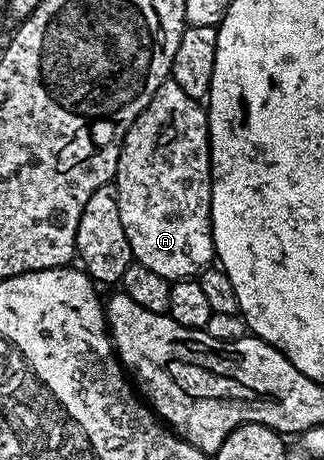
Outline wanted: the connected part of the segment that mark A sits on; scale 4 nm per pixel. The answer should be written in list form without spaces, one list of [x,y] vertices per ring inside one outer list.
[[[169,78],[158,88],[149,106],[125,134],[113,183],[121,210],[121,226],[125,226],[125,238],[129,238],[134,263],[149,266],[149,270],[161,274],[161,278],[174,282],[198,277],[216,259],[211,233],[209,112],[200,101],[189,98],[175,80]]]

